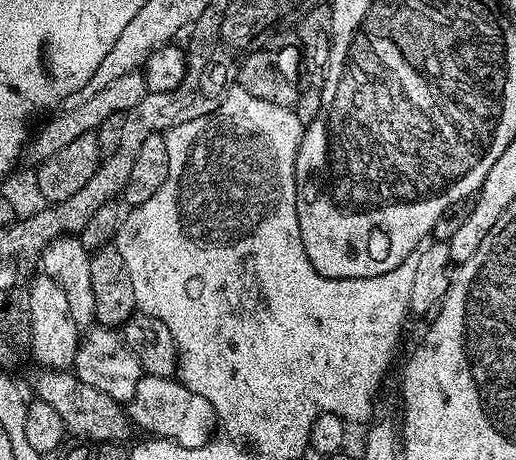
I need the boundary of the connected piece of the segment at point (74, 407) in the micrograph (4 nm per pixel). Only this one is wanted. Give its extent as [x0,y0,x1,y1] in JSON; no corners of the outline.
[33,368,131,444]

